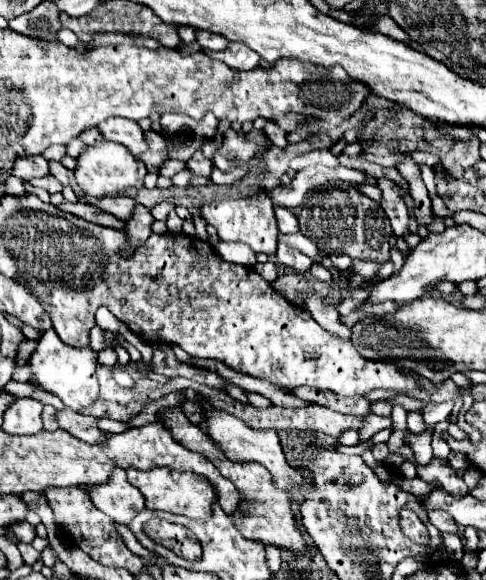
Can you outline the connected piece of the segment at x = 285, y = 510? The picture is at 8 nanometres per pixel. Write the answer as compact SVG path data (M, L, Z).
M224 456L214 458L212 462L220 470L220 474L238 488L240 498L250 502L250 506L246 508L246 516L242 516L238 510L234 512L234 524L240 528L240 532L246 538L260 540L262 544L272 544L272 546L276 546L280 550L288 550L292 554L308 554L310 552L310 546L306 546L302 530L298 526L298 520L292 512L290 494L286 490L278 490L274 486L274 480L270 478L270 472L264 466L258 466L254 462L248 462L248 464L230 462Z

